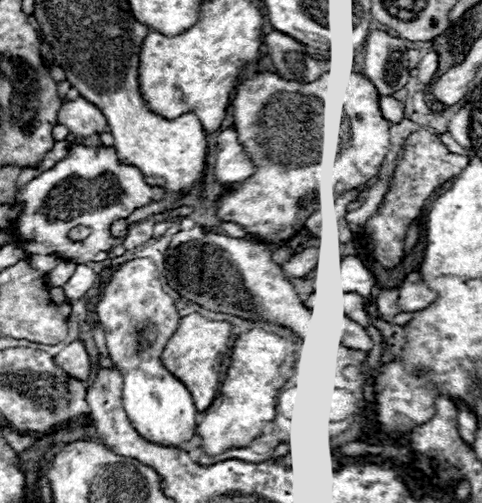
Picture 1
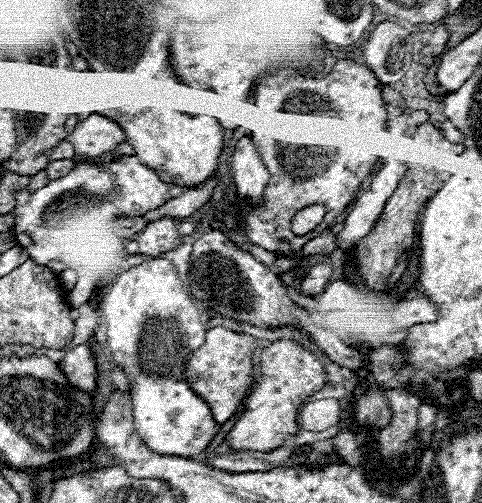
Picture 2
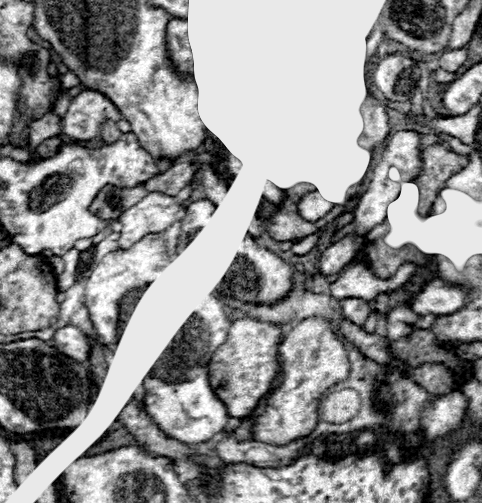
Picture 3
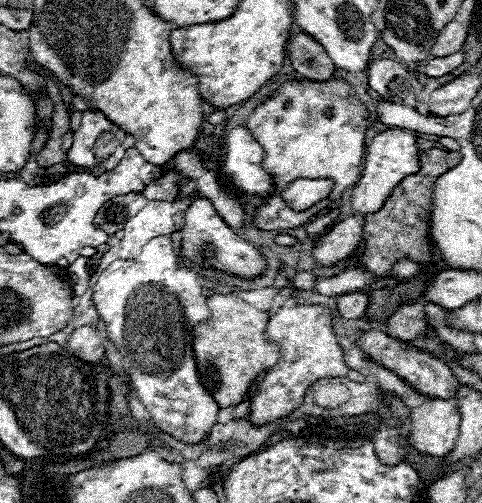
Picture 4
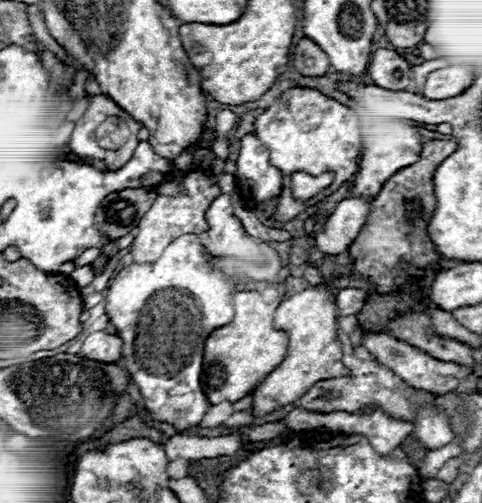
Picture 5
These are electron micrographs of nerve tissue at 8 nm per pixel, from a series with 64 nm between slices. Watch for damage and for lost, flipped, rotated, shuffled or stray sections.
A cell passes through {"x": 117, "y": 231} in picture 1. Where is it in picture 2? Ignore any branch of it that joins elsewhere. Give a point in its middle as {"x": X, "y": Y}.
{"x": 124, "y": 228}

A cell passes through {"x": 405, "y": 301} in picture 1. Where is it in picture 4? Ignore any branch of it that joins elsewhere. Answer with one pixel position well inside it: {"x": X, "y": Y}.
{"x": 451, "y": 289}

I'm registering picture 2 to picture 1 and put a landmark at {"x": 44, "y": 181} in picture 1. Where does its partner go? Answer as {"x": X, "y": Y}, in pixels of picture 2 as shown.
{"x": 49, "y": 191}

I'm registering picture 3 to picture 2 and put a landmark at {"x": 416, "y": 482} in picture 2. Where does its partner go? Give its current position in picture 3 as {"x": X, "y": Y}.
{"x": 423, "y": 472}

